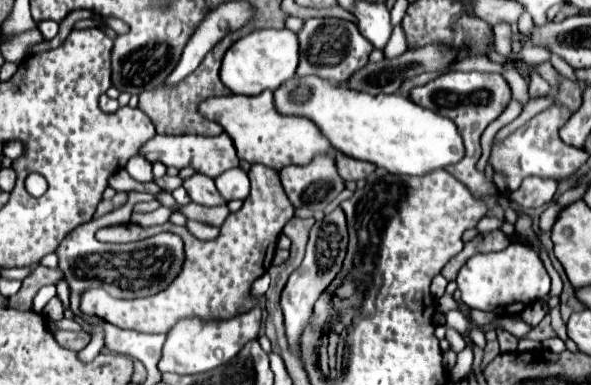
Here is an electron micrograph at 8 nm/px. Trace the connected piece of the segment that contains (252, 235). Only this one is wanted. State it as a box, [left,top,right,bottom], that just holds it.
[79,165,295,333]

